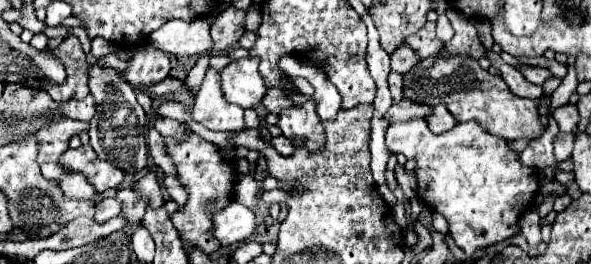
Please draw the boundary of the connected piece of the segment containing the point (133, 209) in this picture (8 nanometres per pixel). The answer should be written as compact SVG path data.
M133 187L131 189L121 189L117 193L117 197L123 199L123 203L125 203L125 211L121 211L121 213L129 219L129 225L141 223L143 213L147 209L147 199L141 197L141 195L137 195L137 191Z

